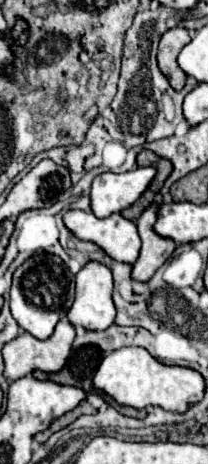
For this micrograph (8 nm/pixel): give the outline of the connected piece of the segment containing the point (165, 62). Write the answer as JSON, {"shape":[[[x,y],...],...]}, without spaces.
{"shape":[[[172,27],[168,29],[162,39],[160,39],[160,51],[158,51],[158,67],[160,71],[168,77],[172,89],[180,91],[186,83],[186,75],[184,71],[178,67],[176,57],[182,51],[184,45],[190,43],[190,33],[184,27]]]}

